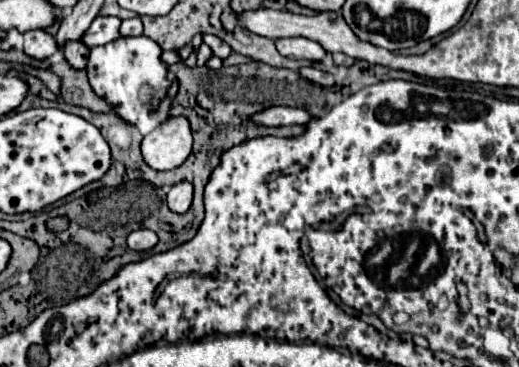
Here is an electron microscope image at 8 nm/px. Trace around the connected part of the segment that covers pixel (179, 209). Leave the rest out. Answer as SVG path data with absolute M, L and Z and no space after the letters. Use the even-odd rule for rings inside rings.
M180 181L176 185L170 187L166 203L170 207L170 211L174 213L186 213L190 209L192 203L192 187L188 181Z

